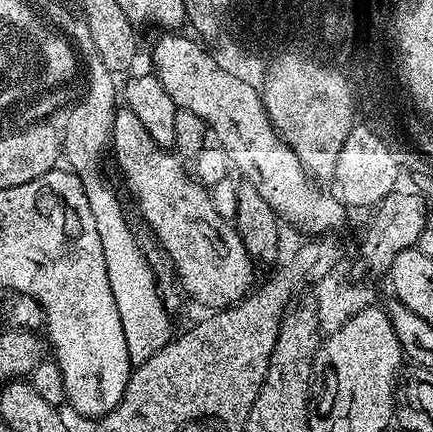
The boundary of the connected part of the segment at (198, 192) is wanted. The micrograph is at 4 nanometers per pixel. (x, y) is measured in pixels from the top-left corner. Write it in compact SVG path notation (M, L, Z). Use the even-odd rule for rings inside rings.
M122 107L115 112L110 140L114 161L138 204L138 213L162 246L177 284L183 285L187 295L199 301L206 311L237 305L255 284L256 262L245 249L235 226L216 211L211 190L191 176L188 169L186 174L185 167L177 161L179 158L161 149L130 109Z

